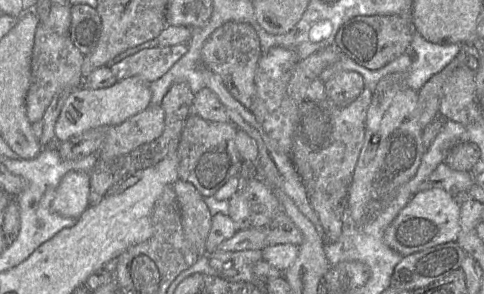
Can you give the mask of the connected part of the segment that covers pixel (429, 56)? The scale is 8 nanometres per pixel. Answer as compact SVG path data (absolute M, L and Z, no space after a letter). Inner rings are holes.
M415 32L408 49L402 53L398 58L388 63L384 67L371 70L367 69L345 55L342 55L340 60L332 66L326 68L320 75L322 81L327 81L332 75L340 71L355 71L359 73L364 80L365 87L369 88L372 92L376 90L378 83L386 76L392 73L405 73L405 84L407 87L419 91L426 82L428 82L434 75L442 71L458 54L458 52L465 52L460 50L459 44L436 44L424 39L418 32ZM411 55L414 55L414 58Z

